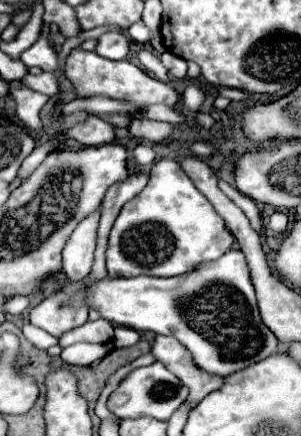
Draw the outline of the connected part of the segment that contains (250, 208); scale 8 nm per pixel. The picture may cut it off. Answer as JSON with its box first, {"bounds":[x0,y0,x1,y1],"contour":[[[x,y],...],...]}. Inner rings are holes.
{"bounds":[218,179,262,232],"contour":[[[220,179],[218,181],[218,186],[238,207],[243,210],[243,212],[249,218],[252,228],[257,232],[261,232],[262,219],[261,212],[257,207],[257,203],[251,198],[244,196],[244,194],[239,192],[229,183]]]}

